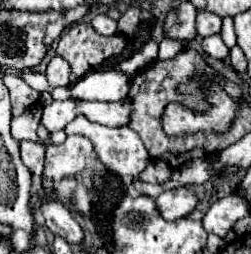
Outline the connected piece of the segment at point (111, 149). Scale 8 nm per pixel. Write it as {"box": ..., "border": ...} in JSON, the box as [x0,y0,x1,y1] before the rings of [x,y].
{"box":[66,117,150,177],"border":[[[76,117],[72,123],[66,125],[66,135],[78,133],[84,135],[92,141],[96,155],[100,157],[100,161],[114,171],[118,177],[136,177],[138,173],[144,171],[144,167],[150,163],[150,157],[144,149],[144,143],[140,141],[140,137],[130,129],[130,127],[104,127],[100,123],[92,123],[86,117]]]}

